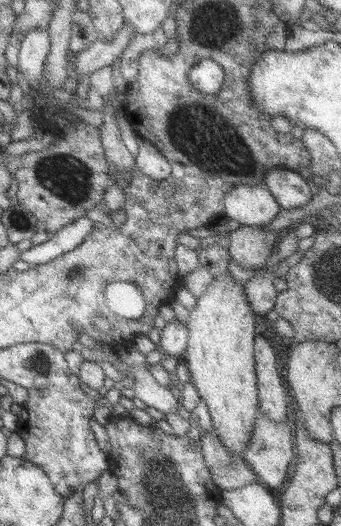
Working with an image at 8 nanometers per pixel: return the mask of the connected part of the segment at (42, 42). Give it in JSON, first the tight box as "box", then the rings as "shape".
{"box":[17,28,50,84],"shape":[[[36,28],[25,33],[17,56],[17,67],[20,67],[22,75],[29,81],[29,84],[42,79],[50,46],[50,36],[46,30]]]}

